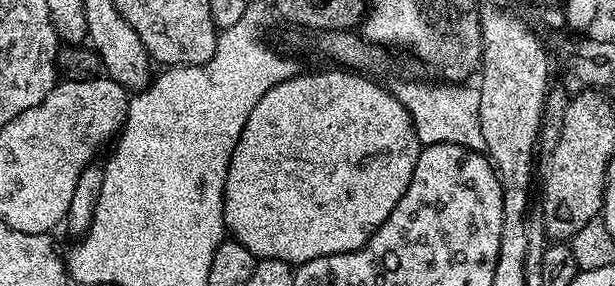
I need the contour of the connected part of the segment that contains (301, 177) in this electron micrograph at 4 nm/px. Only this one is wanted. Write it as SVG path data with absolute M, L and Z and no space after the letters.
M337 70L341 72L305 72L293 76L290 80L271 86L259 102L255 102L255 110L247 118L247 126L243 126L239 142L233 151L233 157L225 179L225 201L223 214L228 235L238 240L255 258L279 259L290 266L306 264L315 258L323 258L331 254L343 254L359 250L369 242L369 239L387 222L391 210L403 198L407 186L411 182L411 174L415 170L415 162L419 158L423 145L417 140L413 129L412 116L403 108L401 102L389 92L388 87L368 80L368 75L358 74L353 70Z

